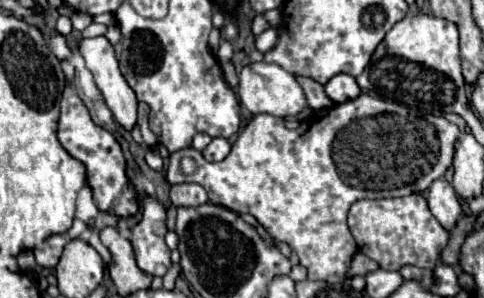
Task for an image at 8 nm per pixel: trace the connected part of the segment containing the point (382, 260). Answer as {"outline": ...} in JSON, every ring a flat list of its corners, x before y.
{"outline":[[412,193,408,197,398,199,362,199,356,201,350,207,348,213,348,227,364,255,378,261,378,265,386,271,400,271,404,265,416,265,424,269,434,269,440,263,440,251,444,249,444,243,448,243,448,231,440,227,440,223,434,217,432,225,432,213,428,211,428,203,420,193]]}

